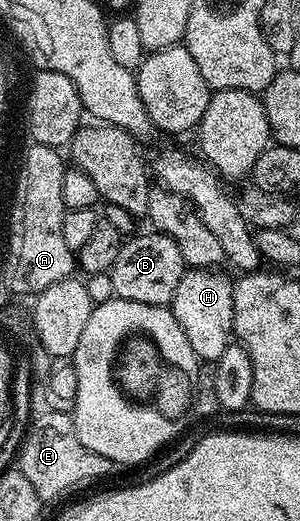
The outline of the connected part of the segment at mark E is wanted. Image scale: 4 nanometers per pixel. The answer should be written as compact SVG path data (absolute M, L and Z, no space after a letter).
M45 412L31 420L16 465L21 469L24 479L32 483L32 488L36 490L36 495L40 495L42 502L50 503L108 476L112 462L104 459L104 455L96 455L96 451L88 451L88 447L80 443L80 435L76 435L71 414Z

